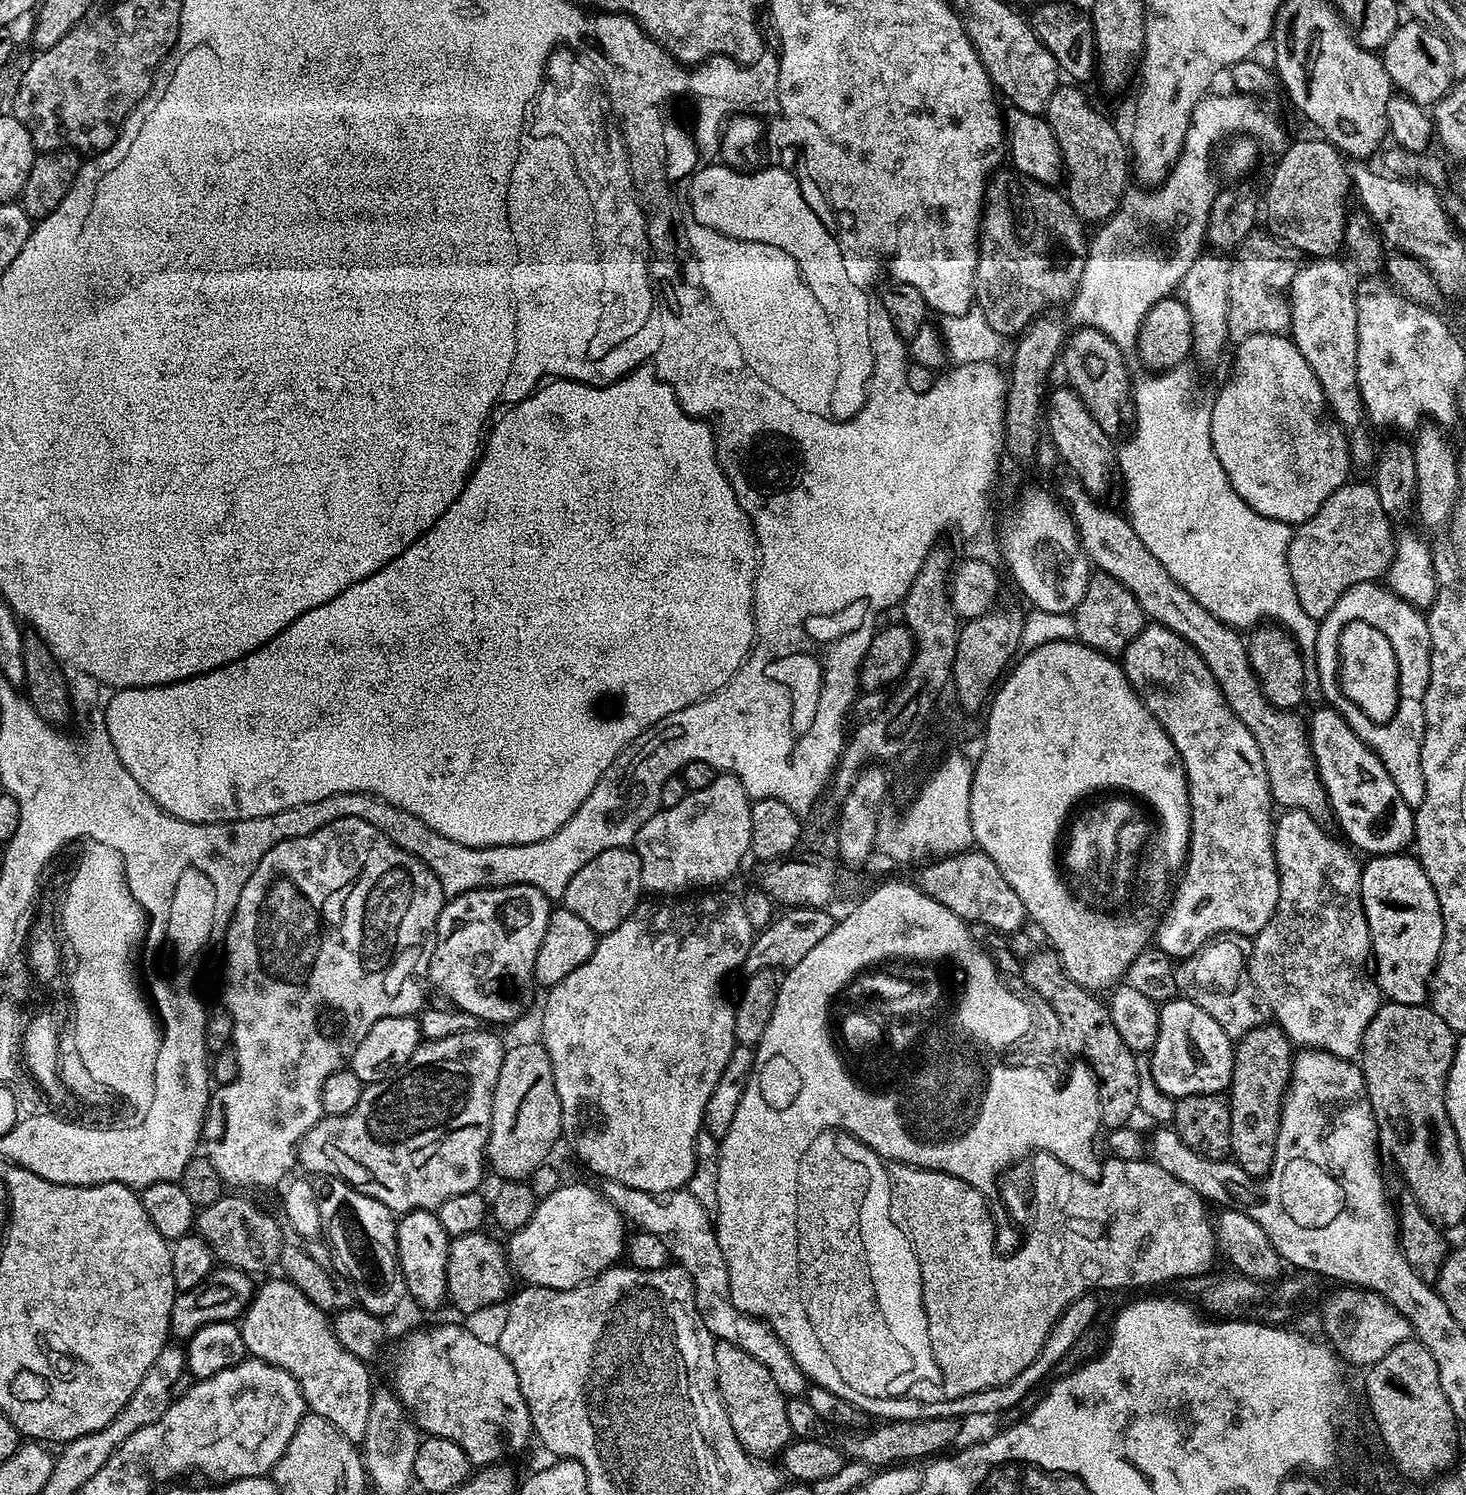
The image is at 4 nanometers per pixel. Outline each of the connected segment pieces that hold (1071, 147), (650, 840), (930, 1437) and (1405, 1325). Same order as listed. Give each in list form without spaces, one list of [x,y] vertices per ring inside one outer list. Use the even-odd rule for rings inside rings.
[[[1072,82],[1061,83],[1049,99],[1046,119],[1064,159],[1068,203],[1081,221],[1103,222],[1112,218],[1120,206],[1120,199],[1129,191],[1130,148],[1125,137],[1124,140],[1120,137],[1119,130],[1084,97],[1080,88],[1083,87]]]
[[[717,774],[714,782],[706,789],[689,791],[678,806],[660,808],[640,827],[634,841],[634,850],[640,855],[642,882],[652,894],[684,894],[687,888],[708,890],[711,884],[724,884],[740,868],[744,855],[749,855],[750,810],[752,797],[742,786],[742,782],[731,774]]]
[[[930,1418],[929,1420],[889,1420],[887,1422],[877,1423],[877,1428],[871,1426],[863,1430],[852,1430],[847,1433],[848,1436],[842,1443],[844,1455],[853,1460],[861,1460],[862,1463],[875,1466],[900,1466],[905,1462],[920,1462],[925,1458],[935,1457],[943,1453],[960,1436],[961,1421],[956,1418]]]
[[[1340,1286],[1337,1289],[1337,1292],[1332,1292],[1325,1298],[1324,1305],[1320,1308],[1320,1316],[1324,1319],[1323,1335],[1327,1343],[1349,1365],[1374,1365],[1386,1358],[1386,1354],[1390,1354],[1394,1346],[1413,1339],[1410,1322],[1402,1314],[1398,1314],[1398,1310],[1394,1310],[1394,1306],[1387,1304],[1377,1292],[1357,1290],[1351,1286]]]

